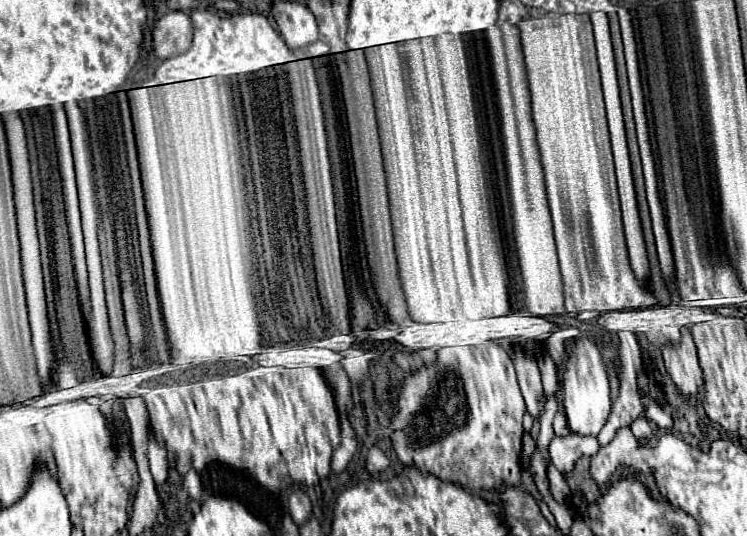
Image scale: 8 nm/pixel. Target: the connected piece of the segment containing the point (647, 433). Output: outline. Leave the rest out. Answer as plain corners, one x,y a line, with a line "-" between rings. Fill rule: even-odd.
641,415
639,419
635,419
635,423
631,423
631,431
633,431
633,435
635,435
639,441
651,437
651,427
649,427
647,417

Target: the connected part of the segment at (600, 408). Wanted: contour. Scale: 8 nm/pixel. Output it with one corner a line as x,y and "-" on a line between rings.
577,337
569,353
569,361
563,375
563,407
567,421
573,433
577,435
599,435
603,423
607,423
611,413
611,395
609,395
609,373
605,359
597,345
589,337

